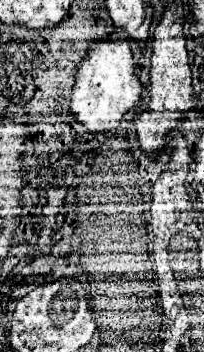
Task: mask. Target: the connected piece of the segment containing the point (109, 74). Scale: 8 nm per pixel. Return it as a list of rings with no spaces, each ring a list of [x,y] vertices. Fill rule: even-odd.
[[[94,40],[78,64],[74,78],[70,112],[74,112],[78,122],[82,122],[92,134],[116,132],[124,114],[140,102],[142,84],[136,74],[136,62],[128,40]]]

